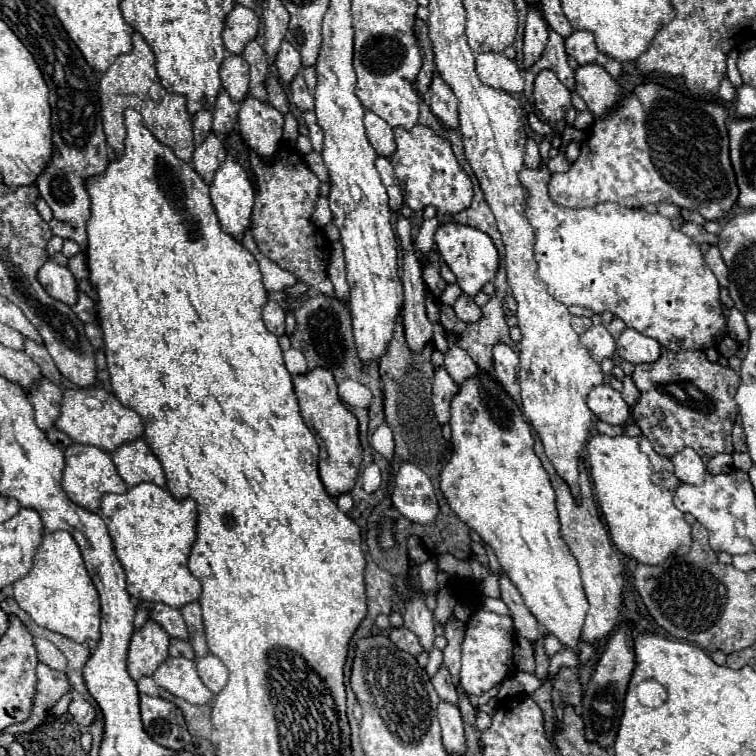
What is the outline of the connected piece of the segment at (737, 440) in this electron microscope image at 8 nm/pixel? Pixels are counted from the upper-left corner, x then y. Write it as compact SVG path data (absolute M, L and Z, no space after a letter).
M741 424L733 426L733 448L735 448L735 452L747 452L747 444L745 444L745 436L743 436Z

